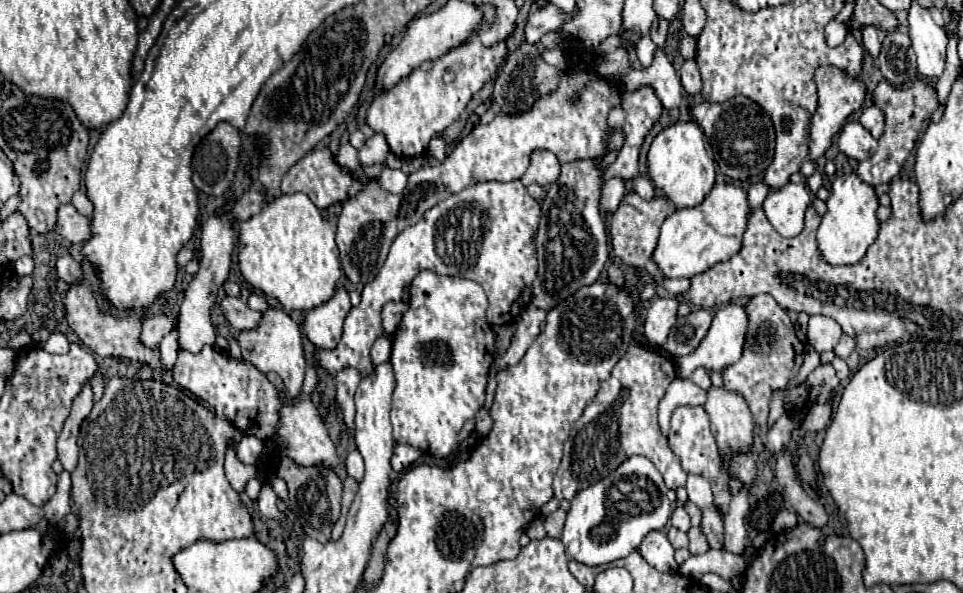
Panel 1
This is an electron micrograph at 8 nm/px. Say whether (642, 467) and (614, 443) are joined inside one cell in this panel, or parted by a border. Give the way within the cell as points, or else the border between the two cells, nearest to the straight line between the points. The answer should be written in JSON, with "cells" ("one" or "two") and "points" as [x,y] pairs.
{"cells":"two","points":[[609,475],[618,468],[619,463],[624,463],[630,456],[642,455],[651,460],[652,464],[660,471],[660,474],[664,477],[665,484]]}

